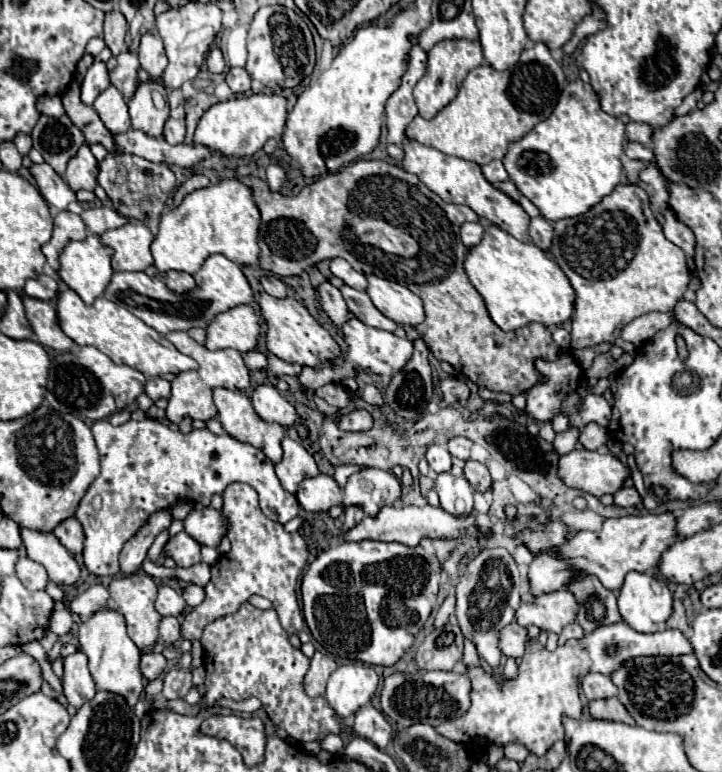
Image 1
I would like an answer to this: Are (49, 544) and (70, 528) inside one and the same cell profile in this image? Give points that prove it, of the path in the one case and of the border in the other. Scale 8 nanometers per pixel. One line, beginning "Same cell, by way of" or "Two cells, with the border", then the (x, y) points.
Two cells, with the border (53, 531), (56, 538), (68, 549), (68, 552), (75, 555)

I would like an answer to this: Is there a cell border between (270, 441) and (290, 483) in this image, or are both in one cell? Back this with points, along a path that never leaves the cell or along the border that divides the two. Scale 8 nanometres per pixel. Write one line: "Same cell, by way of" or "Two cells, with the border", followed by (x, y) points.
Two cells, with the border (275, 465), (282, 459), (283, 450), (281, 447), (281, 441), (287, 433)

